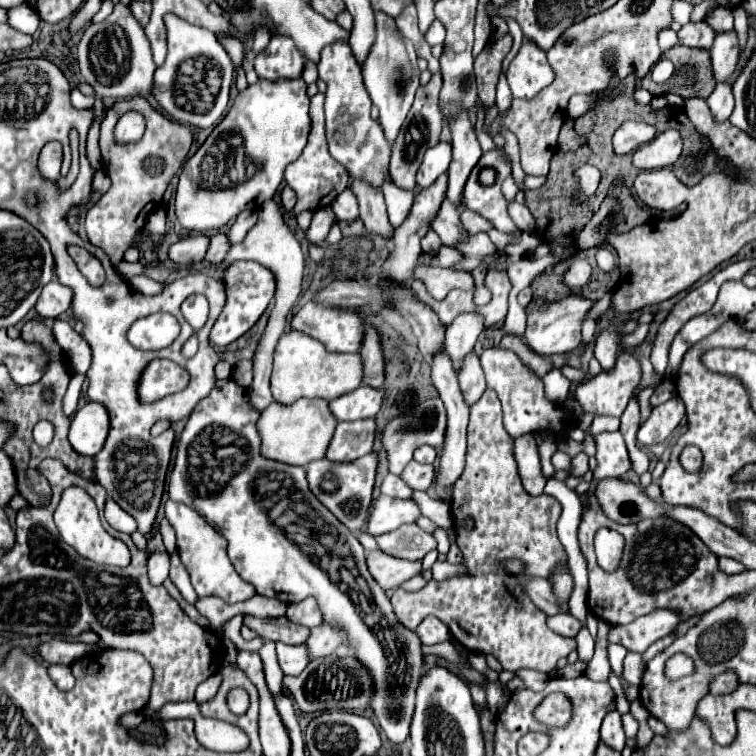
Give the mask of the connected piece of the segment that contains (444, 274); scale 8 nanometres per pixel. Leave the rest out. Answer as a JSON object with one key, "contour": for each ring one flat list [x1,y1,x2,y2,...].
{"contour":[[418,267,414,271,414,277,426,283,426,289,430,289,430,295,434,299,444,299,450,289,470,290,474,287,470,273,456,273,440,267]]}

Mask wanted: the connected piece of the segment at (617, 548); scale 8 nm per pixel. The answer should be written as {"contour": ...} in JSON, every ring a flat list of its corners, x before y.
{"contour":[[600,529,594,539,594,547,598,553,598,565,610,573,618,569,624,551,624,539,612,529]]}

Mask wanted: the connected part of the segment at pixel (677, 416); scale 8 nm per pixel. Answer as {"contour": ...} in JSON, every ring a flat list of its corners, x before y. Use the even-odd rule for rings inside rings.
{"contour":[[672,397,670,401,654,407,650,417,642,423,638,431,638,443,640,445,662,443,672,433,672,429,676,429,682,417,684,417,684,401,680,397]]}

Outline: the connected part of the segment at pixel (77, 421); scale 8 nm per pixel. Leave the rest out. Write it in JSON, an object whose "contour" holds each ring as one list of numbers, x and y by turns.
{"contour":[[86,403,72,417,68,441,76,453,94,457,106,441,108,427,110,419,106,415,106,409,100,403]]}

